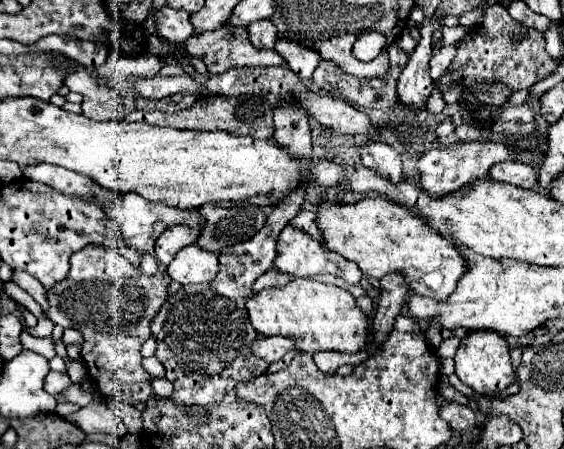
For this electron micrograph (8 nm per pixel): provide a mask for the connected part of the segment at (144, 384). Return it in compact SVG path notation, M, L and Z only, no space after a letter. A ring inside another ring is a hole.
M86 246L78 250L72 260L72 268L68 272L68 278L54 284L52 290L48 290L48 312L44 314L48 320L62 328L76 328L84 336L82 344L82 360L88 366L88 376L94 388L102 396L110 398L120 398L126 404L136 404L136 402L148 402L150 398L156 398L152 390L152 378L150 374L142 368L142 356L140 356L140 346L150 338L150 322L158 314L158 308L164 304L168 296L168 286L170 286L170 276L165 272L158 271L148 277L140 274L136 266L132 266L122 254L118 254L114 248L106 246ZM134 290L140 290L140 296L124 296L132 294Z

